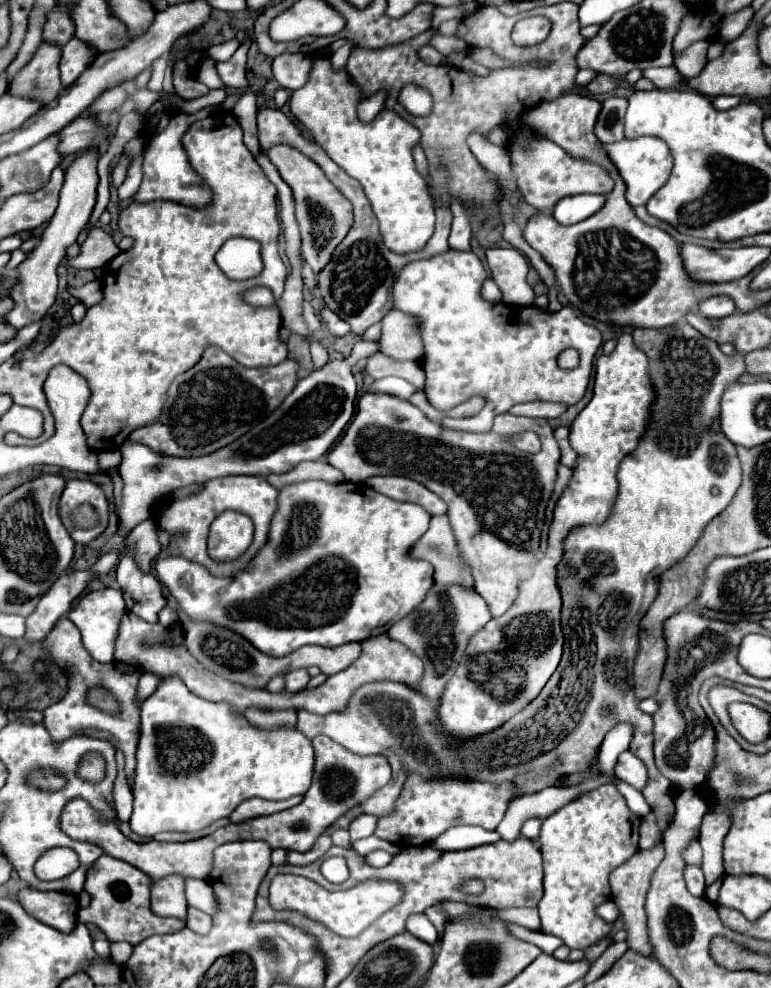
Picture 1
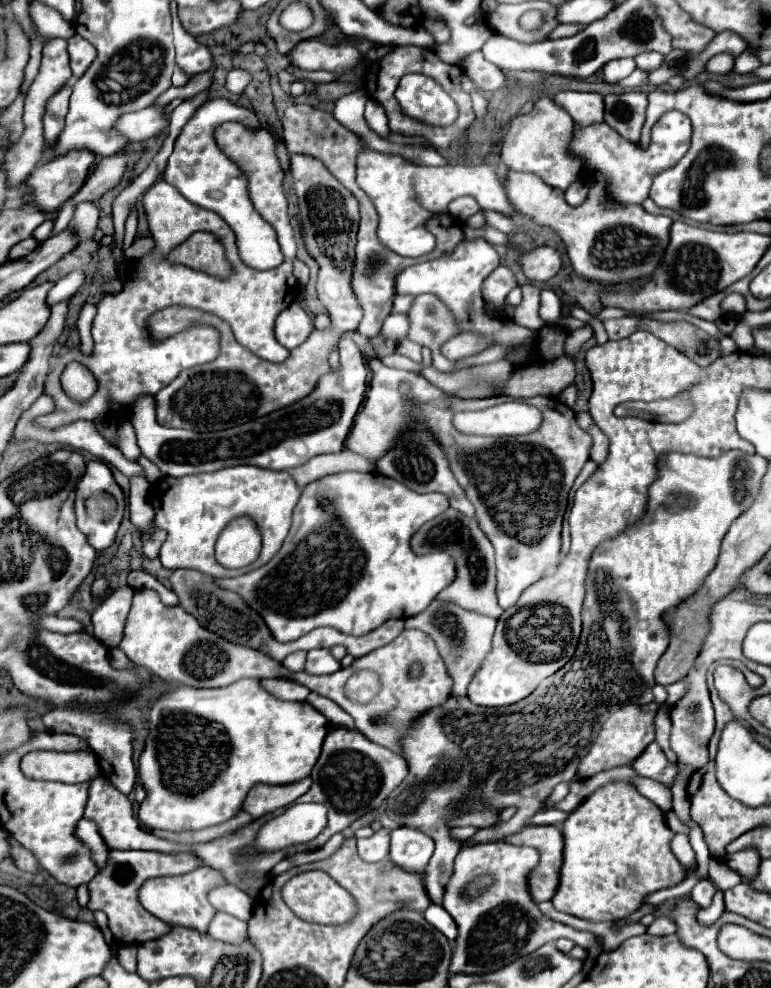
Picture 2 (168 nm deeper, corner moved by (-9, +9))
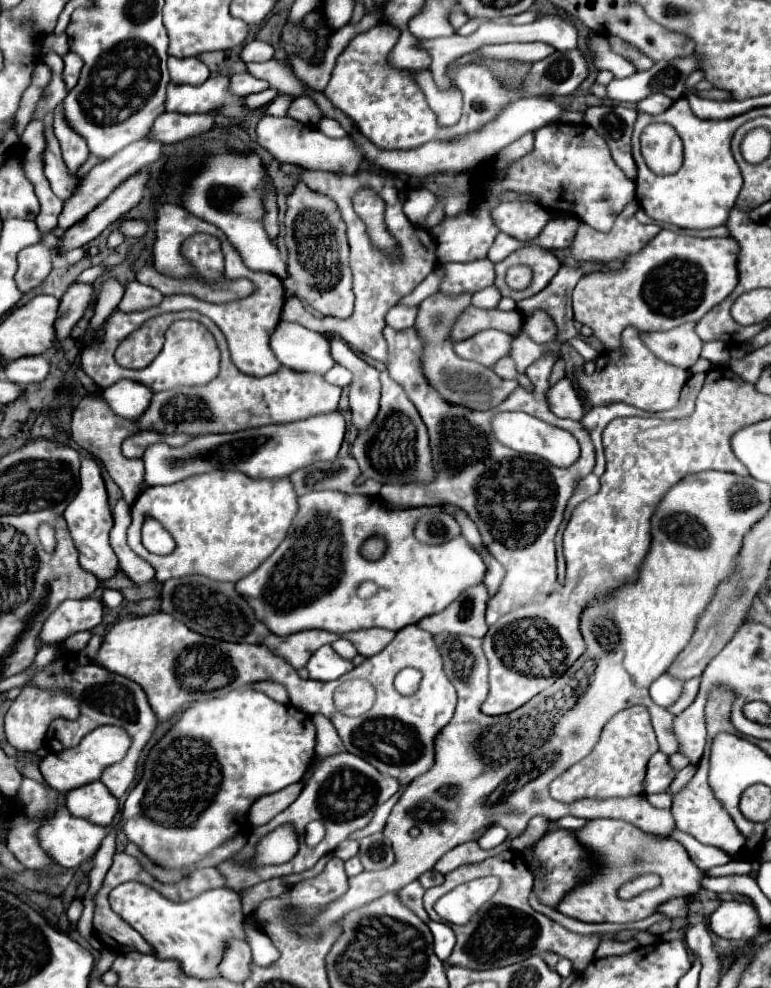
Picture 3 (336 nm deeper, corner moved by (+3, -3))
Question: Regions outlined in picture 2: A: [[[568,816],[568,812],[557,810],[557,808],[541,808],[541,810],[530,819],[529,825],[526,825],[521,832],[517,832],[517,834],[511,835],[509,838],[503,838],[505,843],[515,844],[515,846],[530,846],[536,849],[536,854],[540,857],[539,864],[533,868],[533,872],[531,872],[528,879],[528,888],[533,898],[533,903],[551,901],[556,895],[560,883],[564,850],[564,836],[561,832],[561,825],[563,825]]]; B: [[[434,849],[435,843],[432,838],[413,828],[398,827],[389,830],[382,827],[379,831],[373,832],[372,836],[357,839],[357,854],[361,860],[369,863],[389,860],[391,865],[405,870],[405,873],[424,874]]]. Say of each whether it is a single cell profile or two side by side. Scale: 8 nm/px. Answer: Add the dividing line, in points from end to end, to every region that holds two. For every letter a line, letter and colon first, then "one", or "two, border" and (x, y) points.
A: two, border (529, 825), (553, 824), (560, 827)
B: two, border (389, 830), (388, 845), (387, 859)

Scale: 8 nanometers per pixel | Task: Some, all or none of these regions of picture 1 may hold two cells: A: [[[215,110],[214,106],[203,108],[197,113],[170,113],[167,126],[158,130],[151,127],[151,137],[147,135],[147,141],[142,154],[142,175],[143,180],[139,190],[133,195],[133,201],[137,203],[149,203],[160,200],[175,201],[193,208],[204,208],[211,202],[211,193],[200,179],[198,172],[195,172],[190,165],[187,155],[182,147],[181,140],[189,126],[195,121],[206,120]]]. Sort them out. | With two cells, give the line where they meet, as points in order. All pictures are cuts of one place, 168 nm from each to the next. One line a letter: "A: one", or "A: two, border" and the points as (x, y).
A: one

